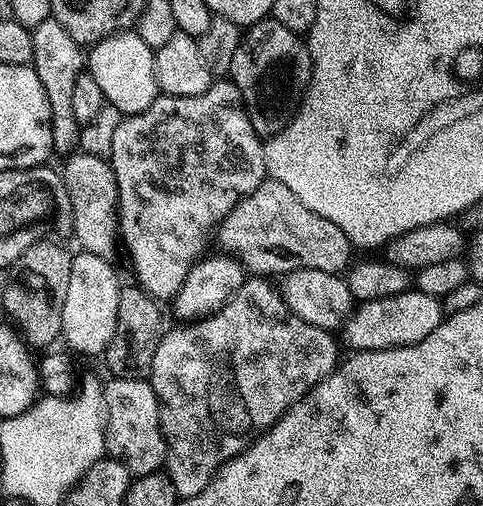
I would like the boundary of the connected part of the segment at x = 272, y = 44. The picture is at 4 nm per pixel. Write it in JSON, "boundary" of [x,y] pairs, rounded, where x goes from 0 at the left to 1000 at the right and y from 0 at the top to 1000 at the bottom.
{"boundary":[[[559,34],[538,38],[501,67],[472,154],[503,192],[507,221],[516,227],[528,263],[555,271],[573,267],[598,245],[631,194],[646,142],[648,123],[638,83]]]}

